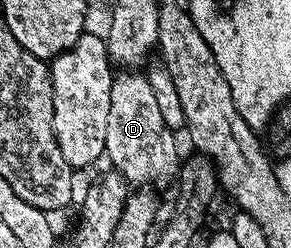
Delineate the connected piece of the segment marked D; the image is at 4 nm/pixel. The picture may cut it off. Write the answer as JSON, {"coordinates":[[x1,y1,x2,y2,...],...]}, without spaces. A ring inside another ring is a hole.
{"coordinates":[[123,69,116,72,113,77,113,84,111,85,111,112,108,113,107,117,107,141,105,142,105,155,107,159,113,163,112,167,128,184,135,187,156,187,159,189,166,188,170,186,175,179,175,176,179,174,179,168,181,164,181,155,179,154,179,149,177,147,177,141,175,139,176,134,174,130,167,128,165,125,165,120,160,114,160,108,158,108,158,102,156,102,156,96,153,89,147,79,147,75,144,72,136,71,133,69],[157,155,165,155,165,159,169,159,169,163,173,163,173,175,165,175,165,179,149,179,149,175,153,175,153,171,157,171]]}

